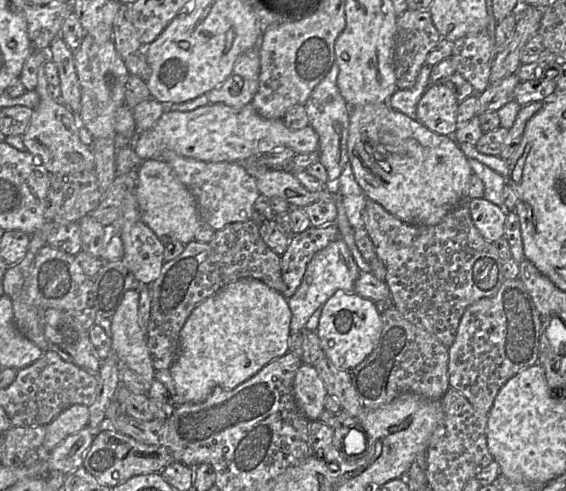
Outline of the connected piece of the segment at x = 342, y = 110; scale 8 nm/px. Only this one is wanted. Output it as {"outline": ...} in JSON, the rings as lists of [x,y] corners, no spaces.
{"outline":[[[334,62],[325,78],[313,89],[305,103],[309,125],[319,137],[319,162],[326,168],[329,184],[336,183],[348,163],[348,129],[351,107],[346,103],[337,86],[339,66]]]}

